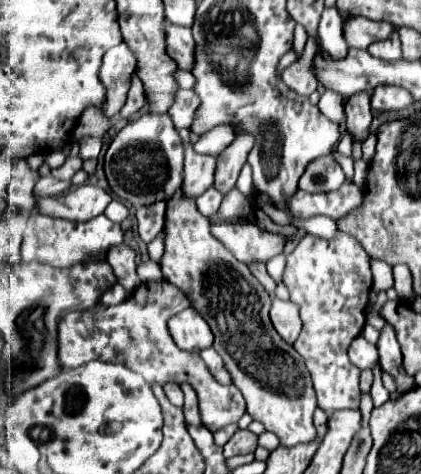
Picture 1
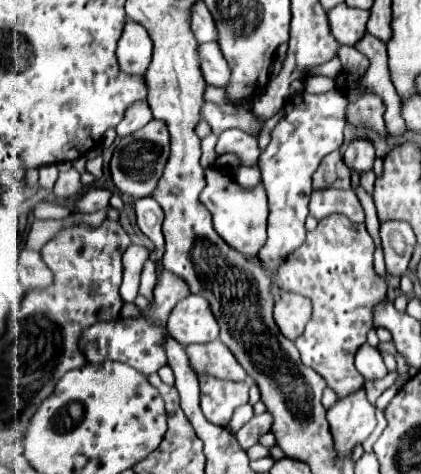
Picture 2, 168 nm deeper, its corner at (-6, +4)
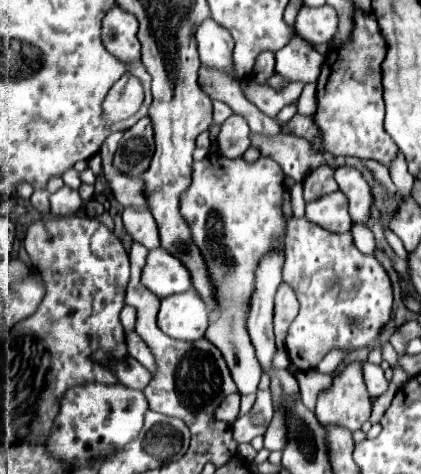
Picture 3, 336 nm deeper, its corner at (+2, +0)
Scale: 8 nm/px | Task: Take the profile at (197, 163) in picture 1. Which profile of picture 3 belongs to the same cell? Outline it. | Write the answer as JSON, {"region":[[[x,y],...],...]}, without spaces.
{"region":[[[232,114],[224,124],[222,124],[222,130],[220,130],[220,136],[218,136],[218,152],[226,158],[242,158],[242,154],[248,150],[248,124],[242,116],[238,114]]]}

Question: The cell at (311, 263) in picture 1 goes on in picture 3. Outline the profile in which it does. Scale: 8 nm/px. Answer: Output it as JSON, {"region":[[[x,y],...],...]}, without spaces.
{"region":[[[293,217],[287,222],[285,236],[285,261],[282,280],[292,286],[300,302],[300,318],[296,318],[286,336],[286,352],[294,370],[308,372],[334,348],[346,354],[372,344],[380,328],[390,320],[392,310],[392,284],[390,276],[374,256],[364,256],[354,246],[350,232],[330,232],[306,218]]]}

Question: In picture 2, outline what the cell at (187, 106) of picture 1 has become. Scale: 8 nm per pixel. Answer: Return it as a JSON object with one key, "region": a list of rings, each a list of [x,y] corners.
{"region":[[[206,102],[202,108],[202,116],[212,126],[212,132],[216,136],[220,136],[220,132],[230,130],[230,128],[240,128],[244,132],[258,136],[264,126],[264,122],[256,120],[256,116],[252,116],[252,112],[246,110],[244,106],[240,108],[238,106],[218,106],[218,104]]]}

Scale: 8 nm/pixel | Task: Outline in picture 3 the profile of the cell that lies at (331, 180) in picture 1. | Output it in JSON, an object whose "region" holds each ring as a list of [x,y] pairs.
{"region":[[[328,164],[318,166],[316,170],[312,170],[306,180],[302,182],[304,188],[304,200],[312,202],[316,198],[322,198],[326,194],[332,194],[338,190],[338,184],[334,180],[334,168]]]}

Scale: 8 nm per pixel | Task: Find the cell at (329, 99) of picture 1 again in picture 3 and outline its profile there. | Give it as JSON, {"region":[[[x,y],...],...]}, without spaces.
{"region":[[[352,224],[350,232],[352,232],[352,238],[354,238],[356,248],[358,248],[362,254],[374,254],[376,242],[374,242],[374,234],[372,234],[372,230],[370,230],[368,226]]]}

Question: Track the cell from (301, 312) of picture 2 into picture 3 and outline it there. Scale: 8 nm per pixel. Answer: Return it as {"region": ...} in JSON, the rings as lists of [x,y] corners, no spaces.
{"region":[[[280,284],[278,292],[276,292],[276,300],[274,300],[274,334],[276,334],[276,348],[284,350],[286,346],[286,334],[290,324],[294,322],[294,318],[298,316],[298,300],[292,292],[292,288],[288,288],[288,284]]]}

